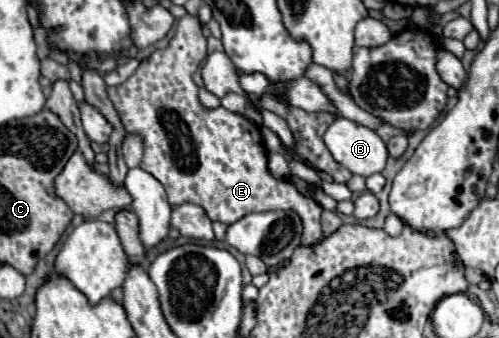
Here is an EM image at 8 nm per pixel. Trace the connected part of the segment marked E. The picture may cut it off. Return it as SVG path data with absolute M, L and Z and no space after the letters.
M183 16L177 22L175 36L167 48L155 50L147 62L141 62L135 74L121 86L107 88L113 106L119 112L119 118L125 126L127 134L139 134L143 142L143 160L141 168L157 178L165 192L171 208L177 208L185 202L197 204L205 210L211 220L219 220L223 224L233 224L245 214L265 212L265 210L297 210L303 220L303 236L301 244L311 246L321 238L321 206L305 198L297 192L297 188L287 180L277 180L267 170L267 152L263 146L263 138L259 126L247 120L241 114L233 114L225 108L205 110L197 100L197 86L193 82L193 72L207 58L207 40L201 34L201 22L197 16Z

